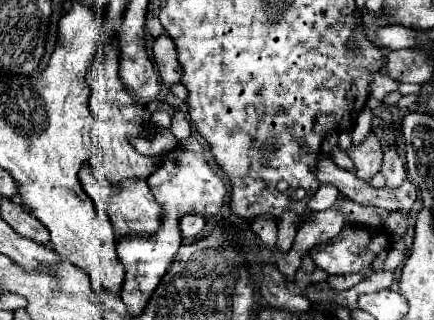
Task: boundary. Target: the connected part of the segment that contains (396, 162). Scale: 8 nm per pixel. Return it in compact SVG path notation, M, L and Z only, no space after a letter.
M387 144L385 146L381 172L387 176L387 186L401 186L401 182L405 182L407 170L405 170L405 164L399 156L397 144Z

